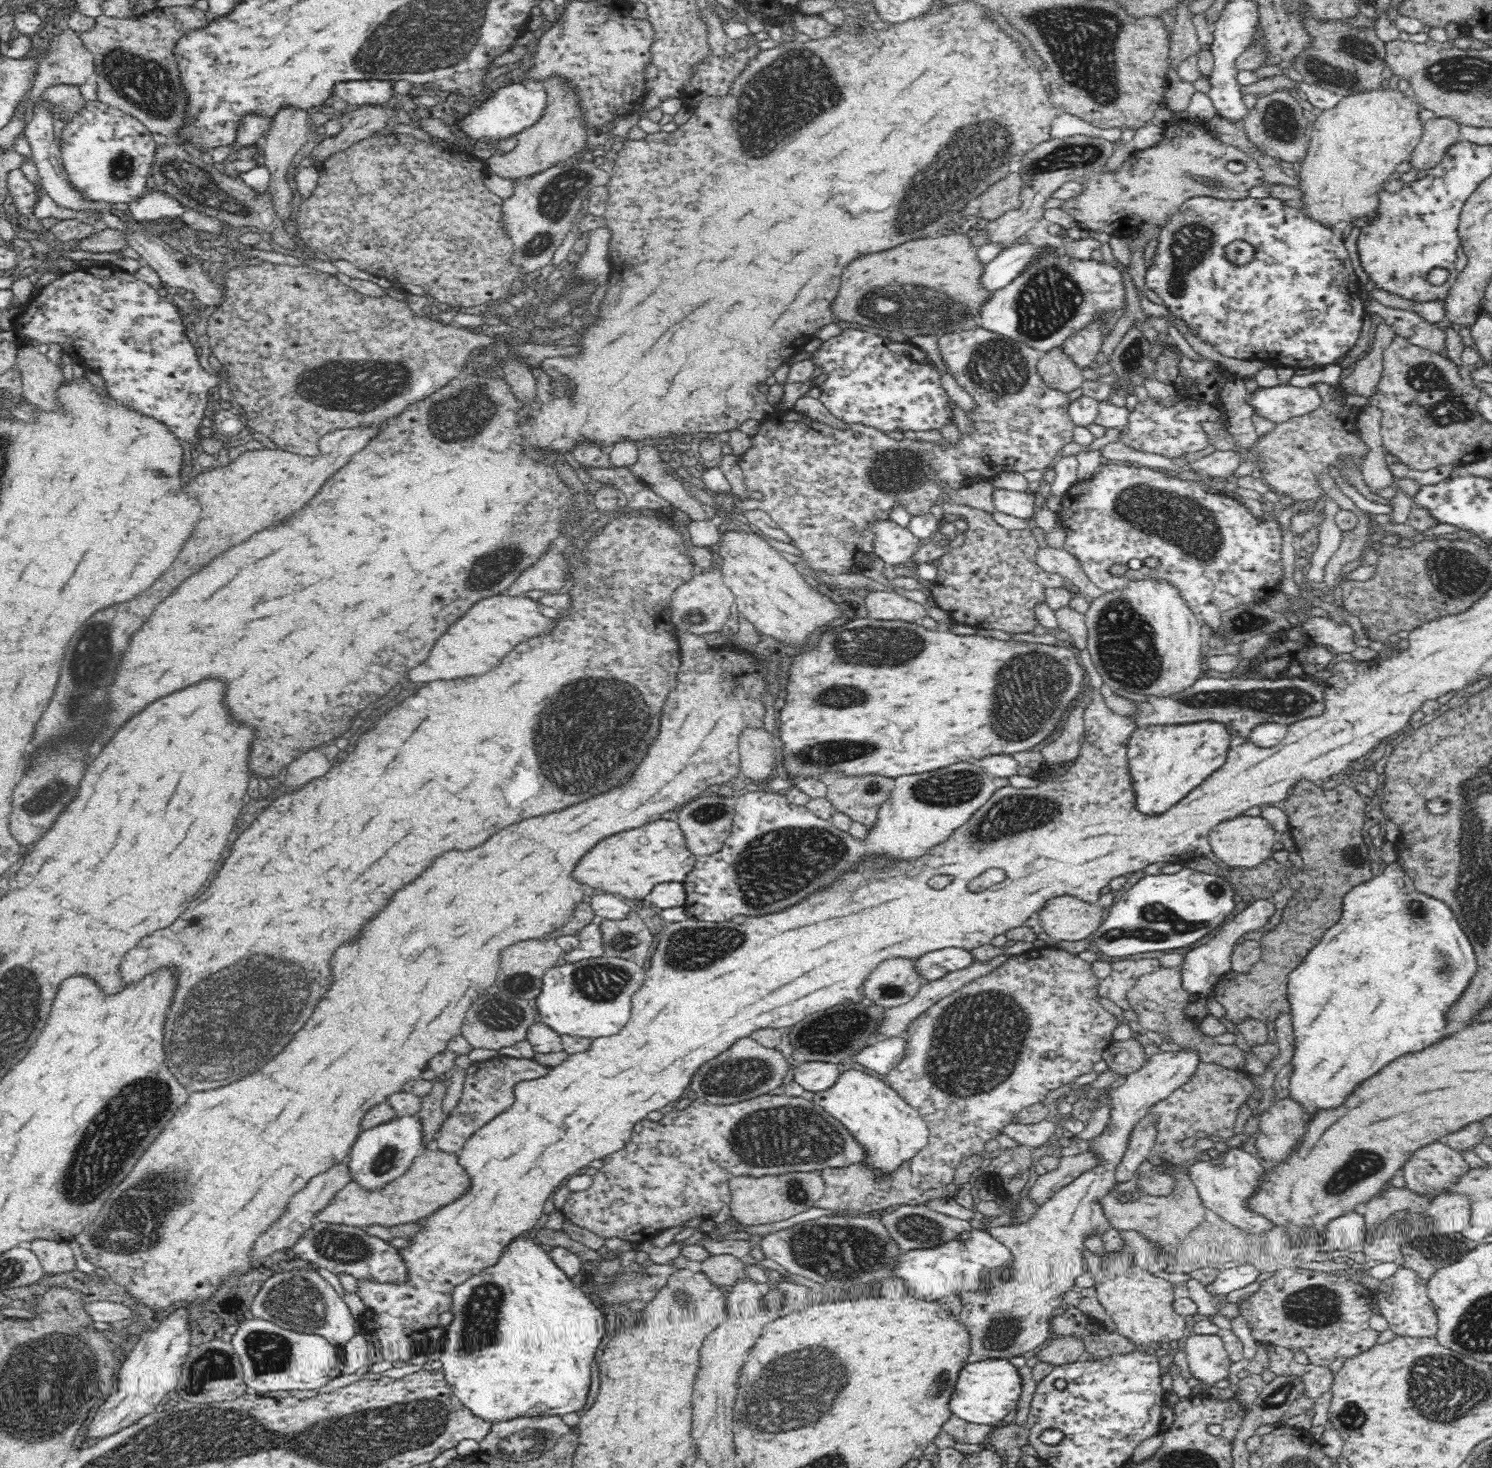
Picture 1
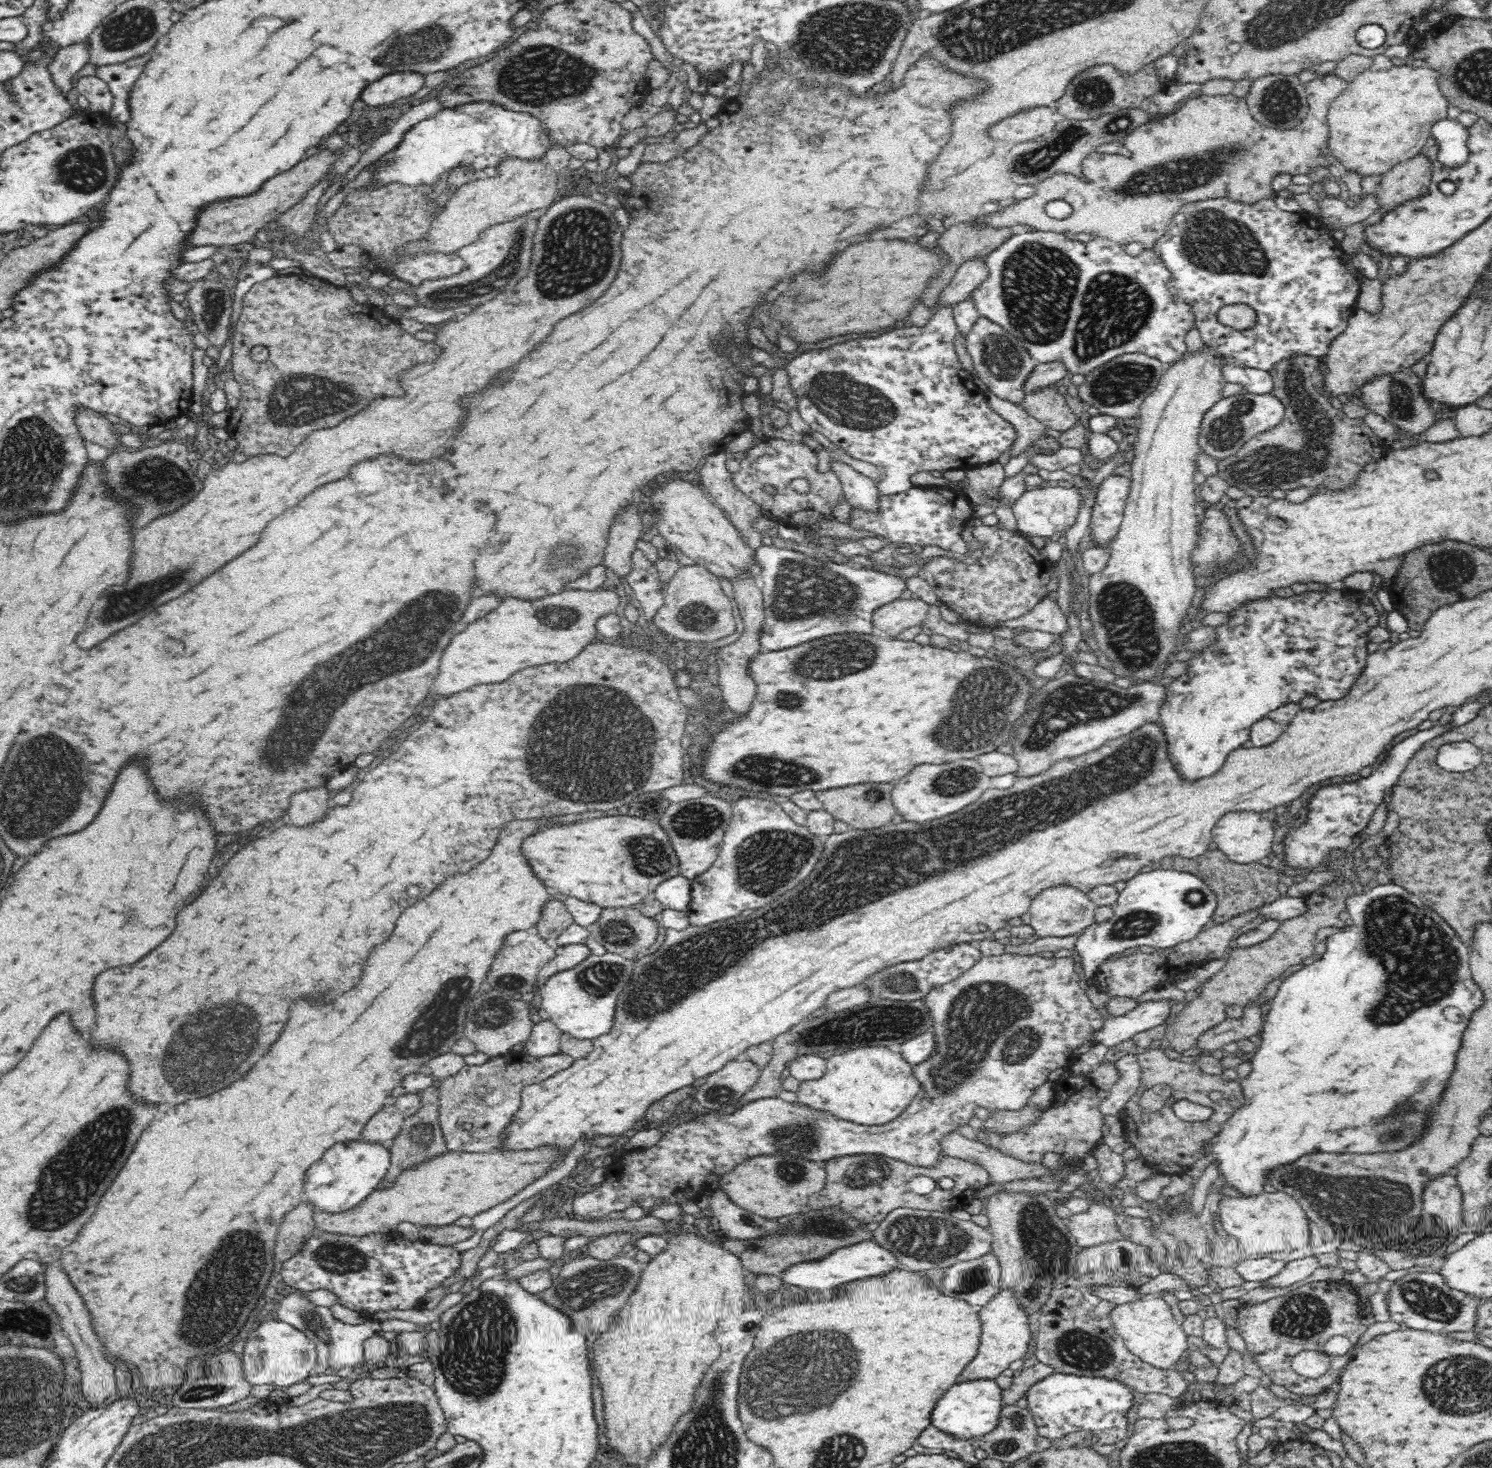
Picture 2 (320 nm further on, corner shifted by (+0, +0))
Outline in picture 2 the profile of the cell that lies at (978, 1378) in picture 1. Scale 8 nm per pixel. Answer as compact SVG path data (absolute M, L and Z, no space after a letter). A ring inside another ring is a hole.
M990 1377L968 1379L952 1385L952 1388L938 1400L932 1414L932 1425L956 1437L975 1440L992 1432L998 1426L1004 1406L1002 1388Z

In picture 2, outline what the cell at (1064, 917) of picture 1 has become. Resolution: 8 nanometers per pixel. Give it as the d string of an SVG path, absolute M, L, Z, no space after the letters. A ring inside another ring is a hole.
M1058 886L1042 891L1029 906L1031 927L1035 930L1035 936L1046 938L1067 938L1080 935L1085 928L1094 924L1096 903L1087 893L1072 886Z

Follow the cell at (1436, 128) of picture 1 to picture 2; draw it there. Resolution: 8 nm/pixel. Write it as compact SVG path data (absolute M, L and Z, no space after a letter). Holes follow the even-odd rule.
M1424 151L1397 162L1384 173L1376 188L1379 207L1388 212L1405 200L1423 196L1431 184L1433 172L1432 159Z

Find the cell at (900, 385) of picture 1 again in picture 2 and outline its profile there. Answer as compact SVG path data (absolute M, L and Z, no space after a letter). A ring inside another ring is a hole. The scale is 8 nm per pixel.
M942 305L942 308L933 312L934 316L932 316L928 324L922 327L912 326L911 328L893 329L878 337L871 338L862 335L860 338L838 342L838 344L828 346L828 348L802 352L800 356L796 356L789 364L786 364L792 389L796 393L796 401L793 404L797 406L800 416L811 430L816 430L816 432L826 436L830 442L844 449L850 457L870 462L882 470L885 476L881 481L877 481L876 487L884 496L896 496L900 492L906 492L910 487L909 478L914 472L922 472L922 470L940 470L942 472L942 470L954 469L954 466L962 466L962 469L968 469L978 463L997 461L1005 451L1009 450L1016 438L1013 426L987 405L979 383L974 380L968 371L962 368L958 355L954 351L954 338L958 330L953 315L953 305Z

